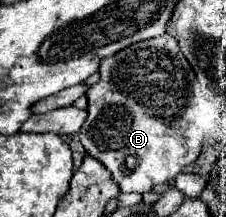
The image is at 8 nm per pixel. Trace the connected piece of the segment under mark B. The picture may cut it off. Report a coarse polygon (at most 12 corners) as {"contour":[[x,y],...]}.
{"contour":[[171,34],[103,58],[79,130],[121,192],[197,160]]}

